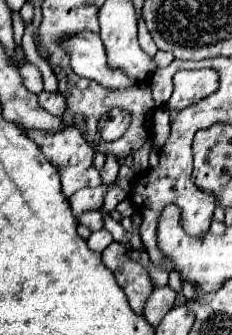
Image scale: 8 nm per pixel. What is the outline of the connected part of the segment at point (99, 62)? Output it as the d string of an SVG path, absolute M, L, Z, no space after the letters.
M80 33L64 41L70 53L70 65L76 75L92 79L108 89L130 89L136 85L122 69L110 69L106 49L96 33Z

